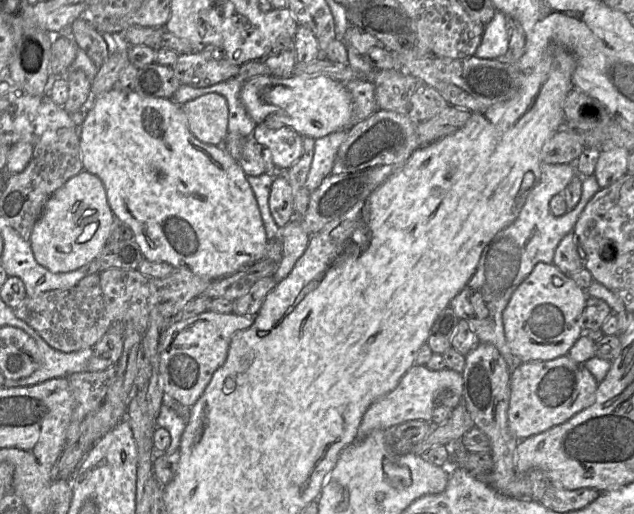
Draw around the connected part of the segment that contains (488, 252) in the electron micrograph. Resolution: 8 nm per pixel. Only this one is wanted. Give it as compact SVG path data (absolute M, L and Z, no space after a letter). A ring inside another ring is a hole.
M541 162L540 179L528 194L517 218L507 227L500 230L485 246L480 256L477 268L465 287L451 300L450 306L459 317L464 319L477 334L480 342L494 345L506 360L510 370L519 364L512 353L505 336L503 325L503 311L507 306L511 295L518 285L532 272L538 262L553 263L554 253L561 239L571 232L583 209L568 210L561 216L554 216L549 208L551 198L563 193L565 187L578 174L574 163L550 164Z

